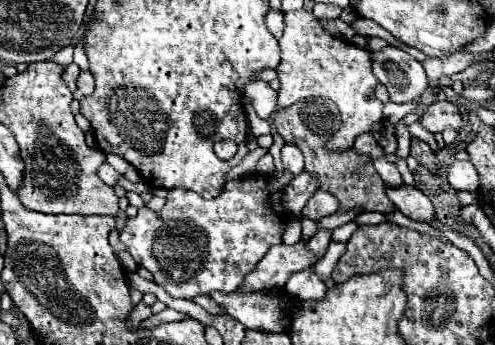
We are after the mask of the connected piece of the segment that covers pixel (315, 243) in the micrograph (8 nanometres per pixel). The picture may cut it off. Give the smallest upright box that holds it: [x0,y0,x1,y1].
[307,231,331,257]

